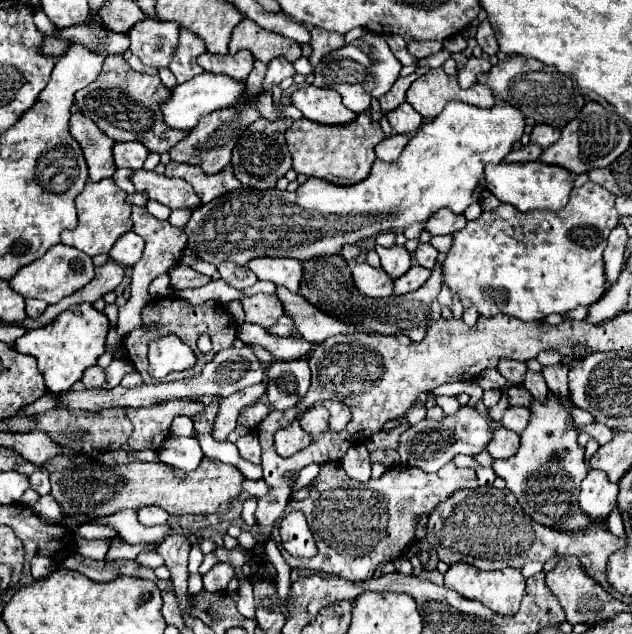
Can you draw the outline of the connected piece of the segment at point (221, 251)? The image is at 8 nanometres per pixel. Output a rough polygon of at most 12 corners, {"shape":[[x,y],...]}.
{"shape":[[448,102],[354,186],[228,192],[202,260],[310,260],[462,212],[520,140],[508,104]]}

